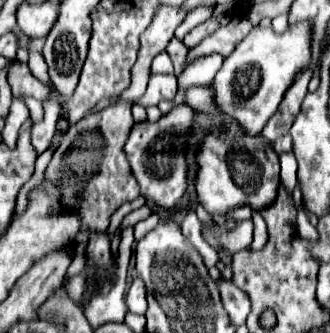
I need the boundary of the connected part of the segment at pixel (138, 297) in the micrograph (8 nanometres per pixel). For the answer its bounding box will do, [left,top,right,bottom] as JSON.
[127,278,147,314]

